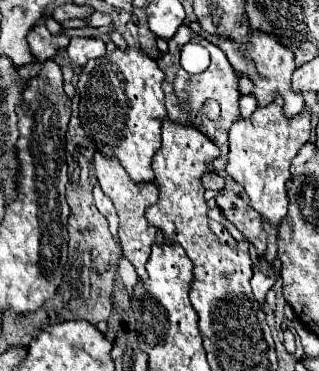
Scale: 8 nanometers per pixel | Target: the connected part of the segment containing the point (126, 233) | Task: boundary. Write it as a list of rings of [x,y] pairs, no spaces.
[[[95,153],[93,165],[95,165],[101,189],[113,201],[115,211],[119,215],[119,243],[123,247],[123,257],[133,263],[133,267],[137,269],[139,279],[145,283],[149,279],[149,275],[145,271],[145,263],[147,263],[147,259],[151,255],[151,247],[165,243],[163,233],[157,227],[149,225],[147,219],[145,219],[147,207],[151,207],[151,205],[157,203],[157,195],[159,195],[157,185],[155,183],[143,183],[143,185],[133,183],[131,177],[127,175],[127,171],[121,167],[121,163],[117,159],[109,159],[109,157],[101,155],[101,153]]]

